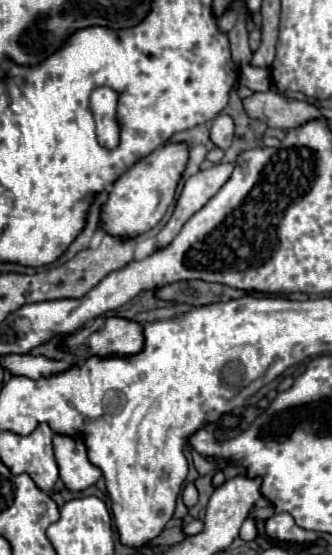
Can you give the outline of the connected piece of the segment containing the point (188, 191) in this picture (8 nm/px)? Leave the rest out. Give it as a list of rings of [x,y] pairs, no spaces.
[[[215,164],[209,170],[201,170],[189,176],[183,184],[181,196],[177,200],[173,216],[169,218],[169,224],[165,224],[165,228],[157,234],[155,246],[165,248],[179,234],[183,224],[197,210],[201,210],[209,202],[209,198],[217,194],[217,190],[223,186],[223,182],[227,182],[229,176],[231,176],[231,164]]]

